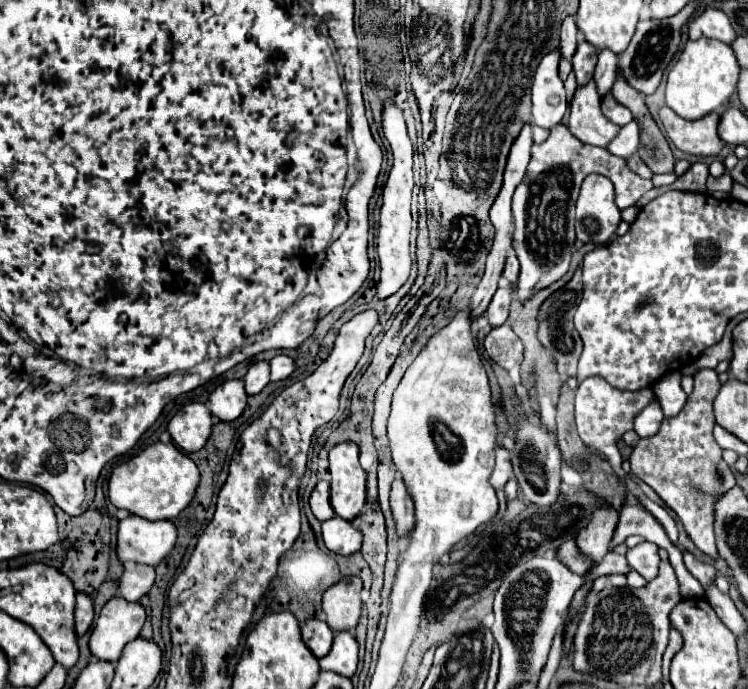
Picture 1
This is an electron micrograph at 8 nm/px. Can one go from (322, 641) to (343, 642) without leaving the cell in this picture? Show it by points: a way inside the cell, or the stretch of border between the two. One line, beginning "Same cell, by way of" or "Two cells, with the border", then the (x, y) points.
Two cells, with the border (319, 660), (322, 657), (328, 655), (328, 653), (330, 652), (335, 634)

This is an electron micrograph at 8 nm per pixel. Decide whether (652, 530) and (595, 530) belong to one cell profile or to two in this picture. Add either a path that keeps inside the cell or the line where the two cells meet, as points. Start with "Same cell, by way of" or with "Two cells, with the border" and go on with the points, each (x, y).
Two cells, with the border (609, 551), (609, 546), (619, 521), (619, 512), (617, 509)

